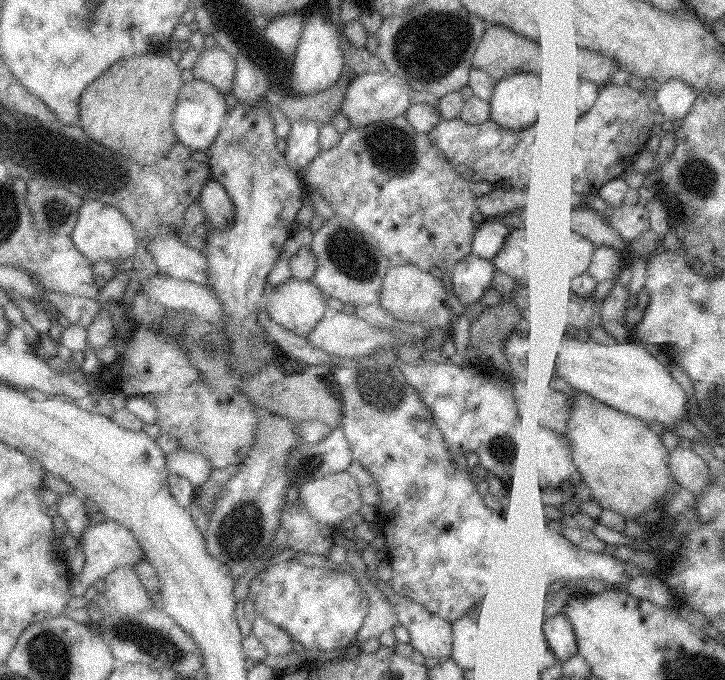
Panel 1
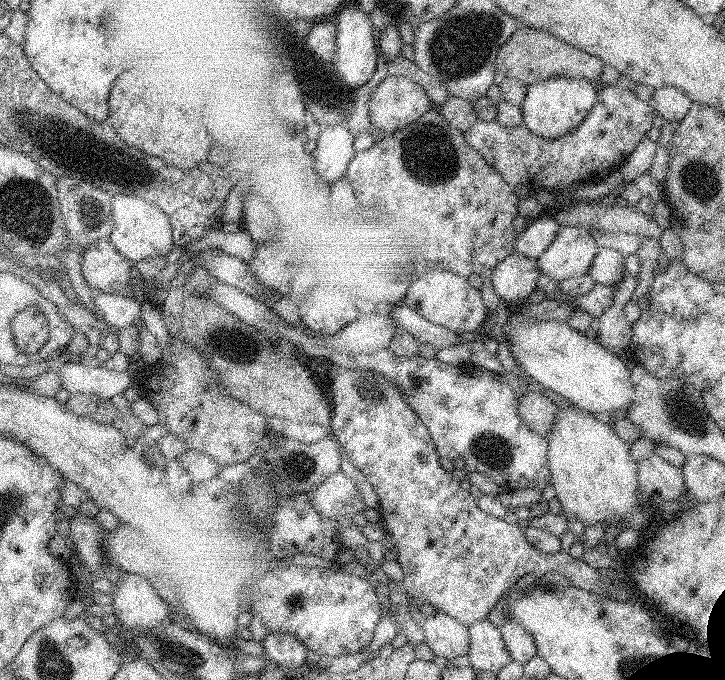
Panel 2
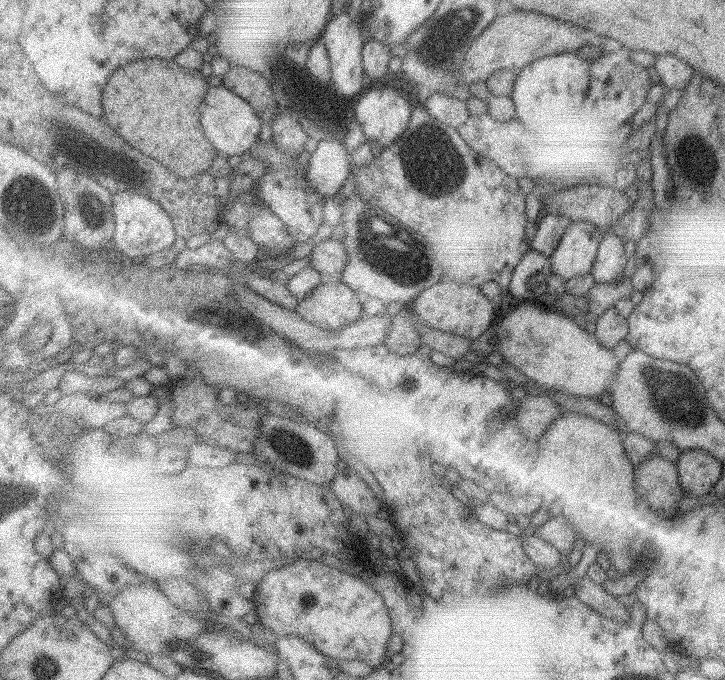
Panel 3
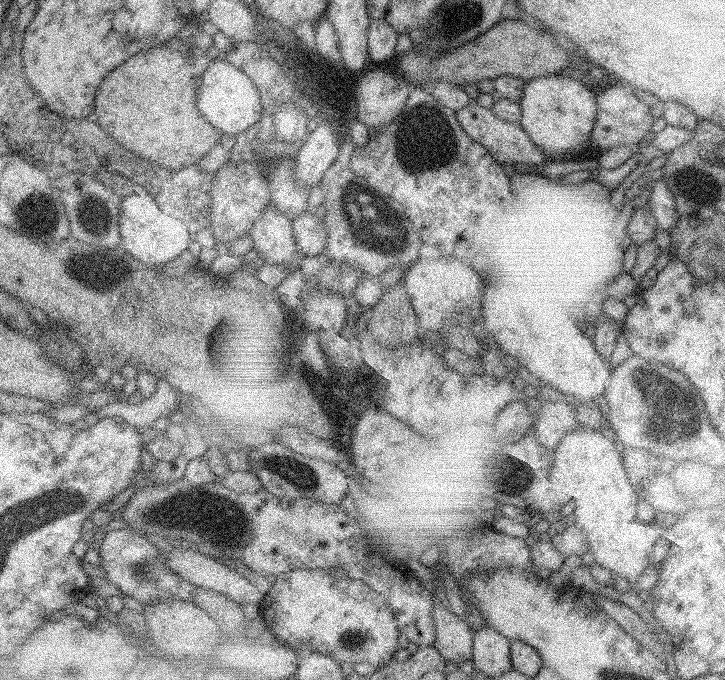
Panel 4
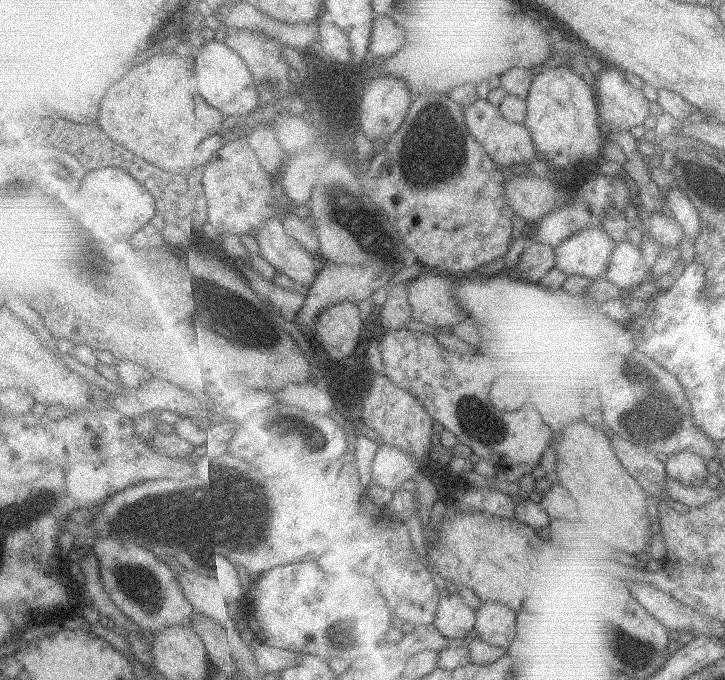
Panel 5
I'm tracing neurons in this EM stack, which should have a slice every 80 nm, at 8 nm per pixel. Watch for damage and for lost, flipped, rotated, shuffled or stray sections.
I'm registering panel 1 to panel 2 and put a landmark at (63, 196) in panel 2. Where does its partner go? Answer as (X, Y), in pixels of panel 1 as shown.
(26, 196)

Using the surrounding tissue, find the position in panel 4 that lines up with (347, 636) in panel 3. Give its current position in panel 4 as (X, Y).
(351, 633)

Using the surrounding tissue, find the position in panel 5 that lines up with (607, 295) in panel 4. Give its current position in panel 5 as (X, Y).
(616, 297)

